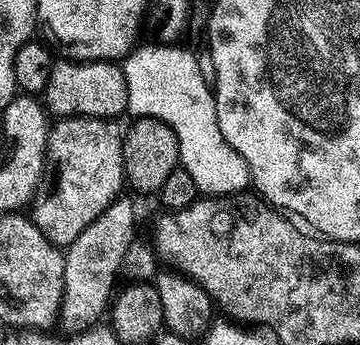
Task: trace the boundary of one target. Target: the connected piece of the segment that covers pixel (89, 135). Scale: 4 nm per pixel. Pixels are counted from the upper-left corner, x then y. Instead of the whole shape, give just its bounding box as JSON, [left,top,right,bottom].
[29,116,124,246]

